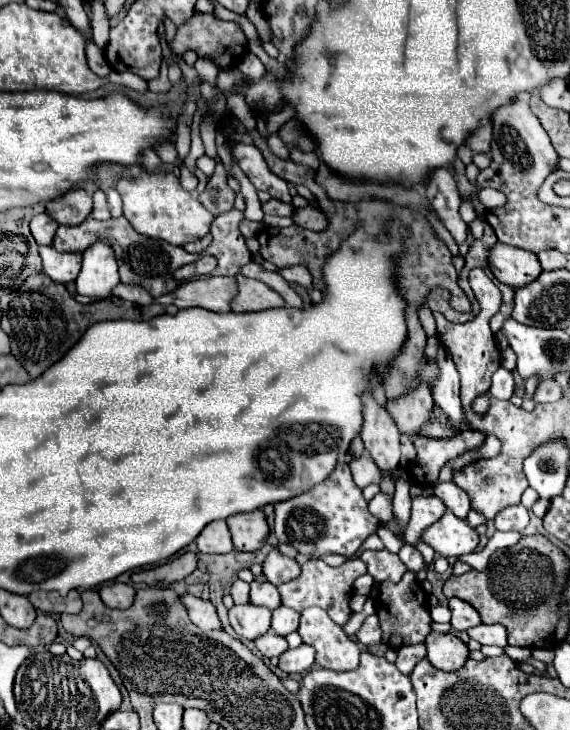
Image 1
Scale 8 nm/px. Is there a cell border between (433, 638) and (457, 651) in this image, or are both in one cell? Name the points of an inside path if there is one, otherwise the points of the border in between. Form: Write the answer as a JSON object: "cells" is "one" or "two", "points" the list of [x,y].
{"cells":"one","points":[[445,647]]}

